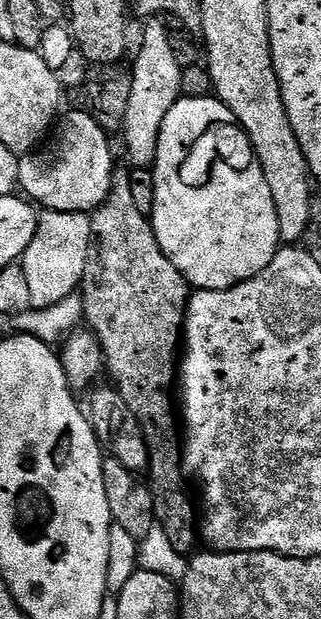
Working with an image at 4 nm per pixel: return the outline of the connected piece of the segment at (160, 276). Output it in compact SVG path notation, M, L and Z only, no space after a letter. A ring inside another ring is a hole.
M125 167L119 168L115 172L115 177L110 177L109 187L106 189L102 204L90 213L91 218L91 249L87 255L87 269L83 275L81 285L81 316L85 321L86 327L95 333L95 337L99 339L99 345L103 348L103 358L105 361L106 371L111 372L114 387L121 394L121 398L125 398L125 406L129 406L129 410L133 410L133 414L137 418L137 422L141 426L141 430L145 434L145 442L147 443L147 470L146 475L151 476L149 479L149 487L151 490L153 502L155 503L155 519L165 530L165 534L169 534L169 542L173 542L173 550L187 554L192 551L195 540L197 544L197 520L190 516L187 511L190 510L191 504L187 501L187 492L183 489L183 476L185 480L185 469L183 466L183 453L181 451L181 432L177 427L177 408L171 405L171 387L177 384L177 365L181 360L181 337L183 335L183 320L187 316L187 301L189 299L189 285L186 278L179 273L177 266L173 266L173 262L169 262L169 258L165 258L165 254L161 250L161 246L157 242L155 232L151 228L151 222L148 213L137 210L137 206L133 202L133 190L129 190L130 171Z

